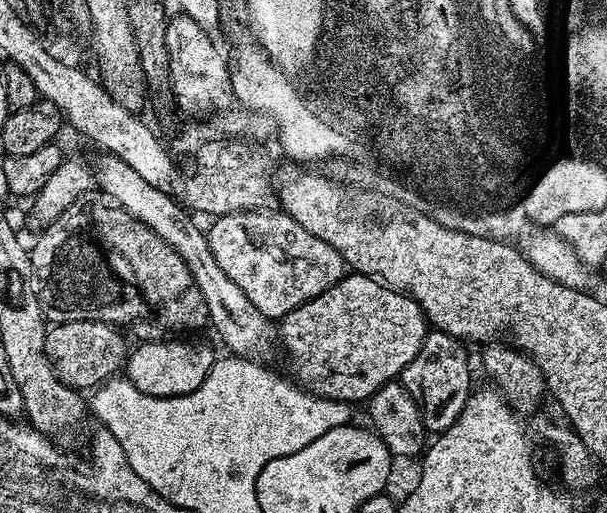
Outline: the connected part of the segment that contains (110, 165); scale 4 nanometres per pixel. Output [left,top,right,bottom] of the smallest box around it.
[96,154,276,361]

